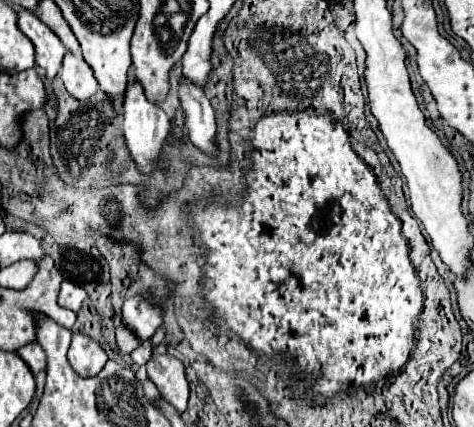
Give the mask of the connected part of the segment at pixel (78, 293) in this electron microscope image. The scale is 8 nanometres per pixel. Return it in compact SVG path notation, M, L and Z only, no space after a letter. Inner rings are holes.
M64 281L62 287L60 287L58 303L60 303L62 307L78 313L78 311L82 309L82 303L84 303L86 297L88 297L88 295L86 295L86 291L84 291L82 287L78 287L78 285L70 283L70 281Z

